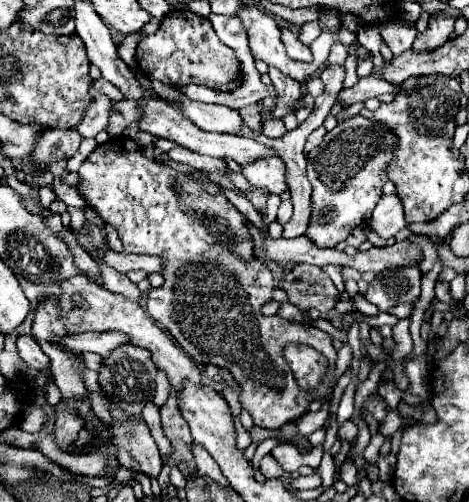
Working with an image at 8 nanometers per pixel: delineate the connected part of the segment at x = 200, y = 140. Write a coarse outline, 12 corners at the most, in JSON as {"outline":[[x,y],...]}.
{"outline":[[158,96],[140,104],[140,130],[198,154],[252,162],[270,148],[204,132]]}

